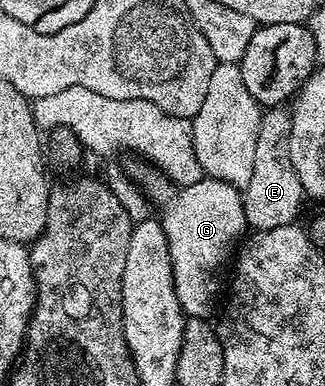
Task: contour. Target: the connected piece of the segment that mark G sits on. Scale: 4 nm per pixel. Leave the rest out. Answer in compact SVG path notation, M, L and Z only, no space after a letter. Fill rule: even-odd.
M144 176L138 184L147 193L147 199L160 207L158 219L172 259L174 294L178 294L185 317L208 320L216 308L220 291L221 296L225 291L226 269L246 232L241 189L207 178L177 188L163 188L156 184L154 177Z

